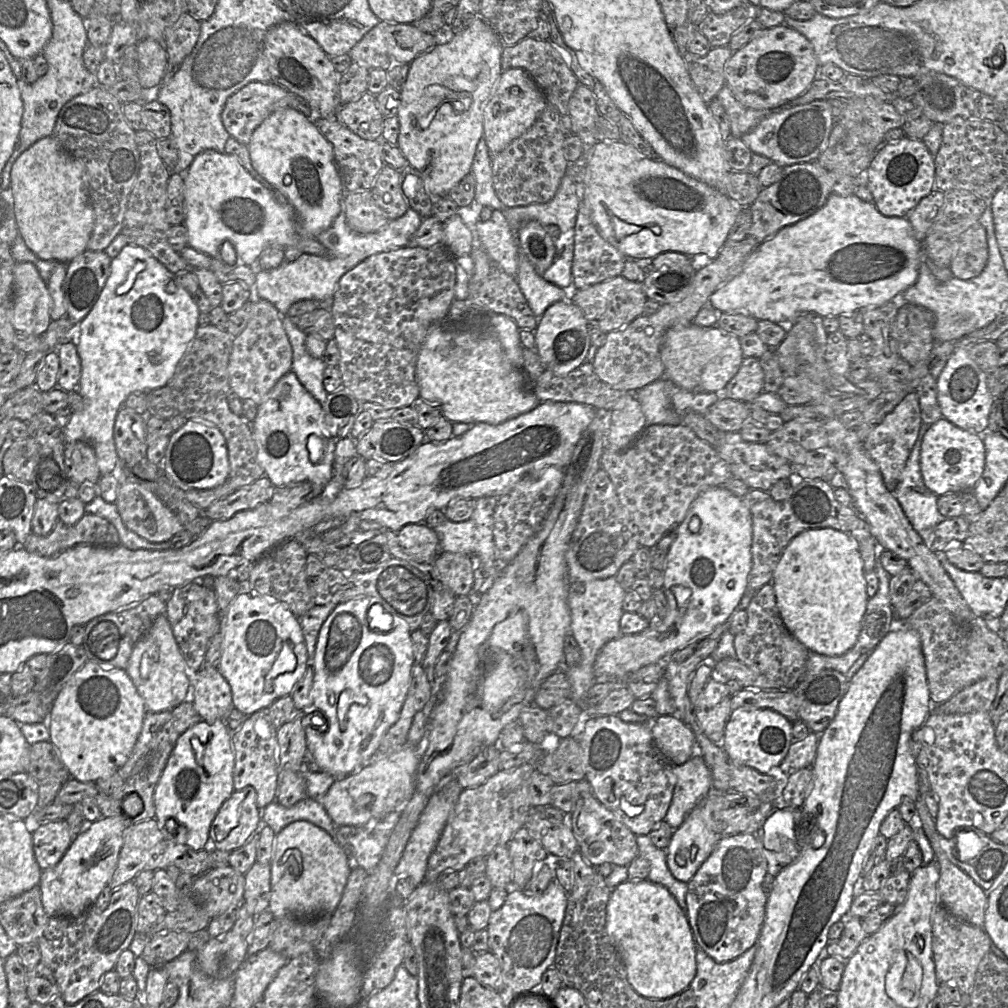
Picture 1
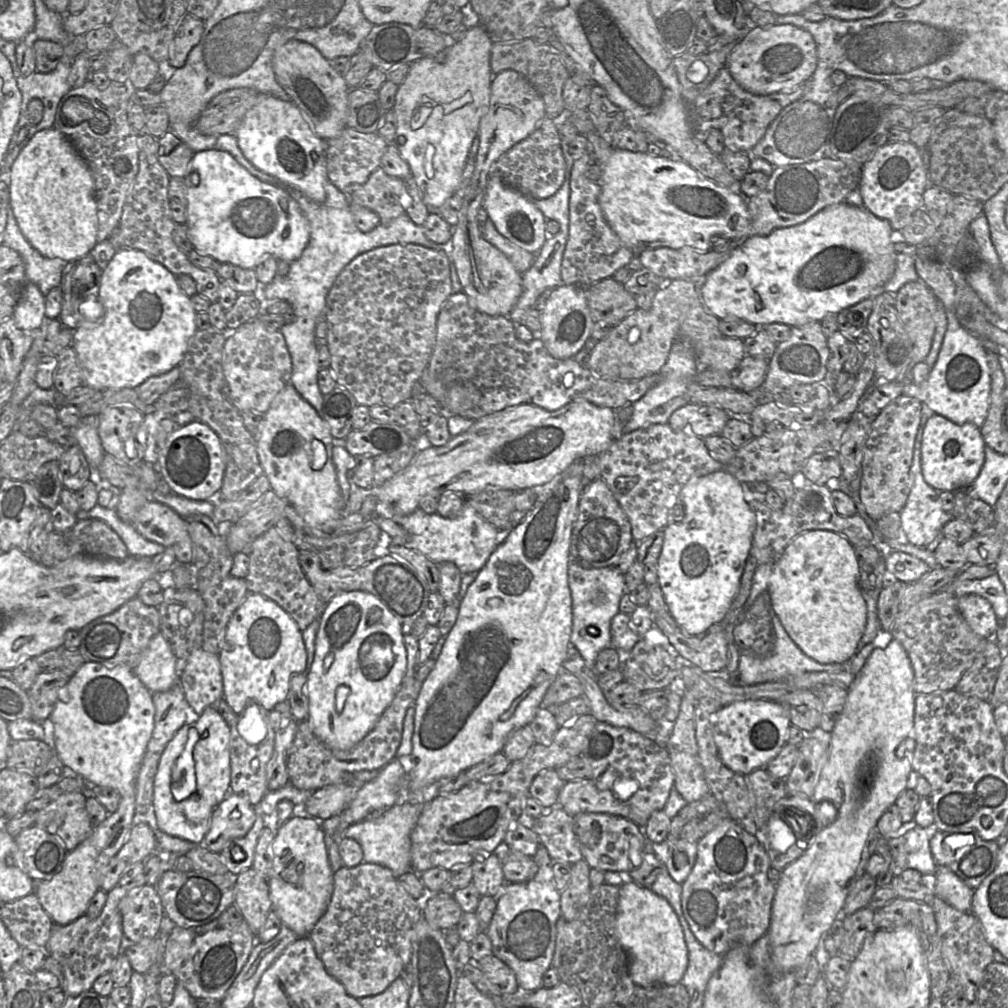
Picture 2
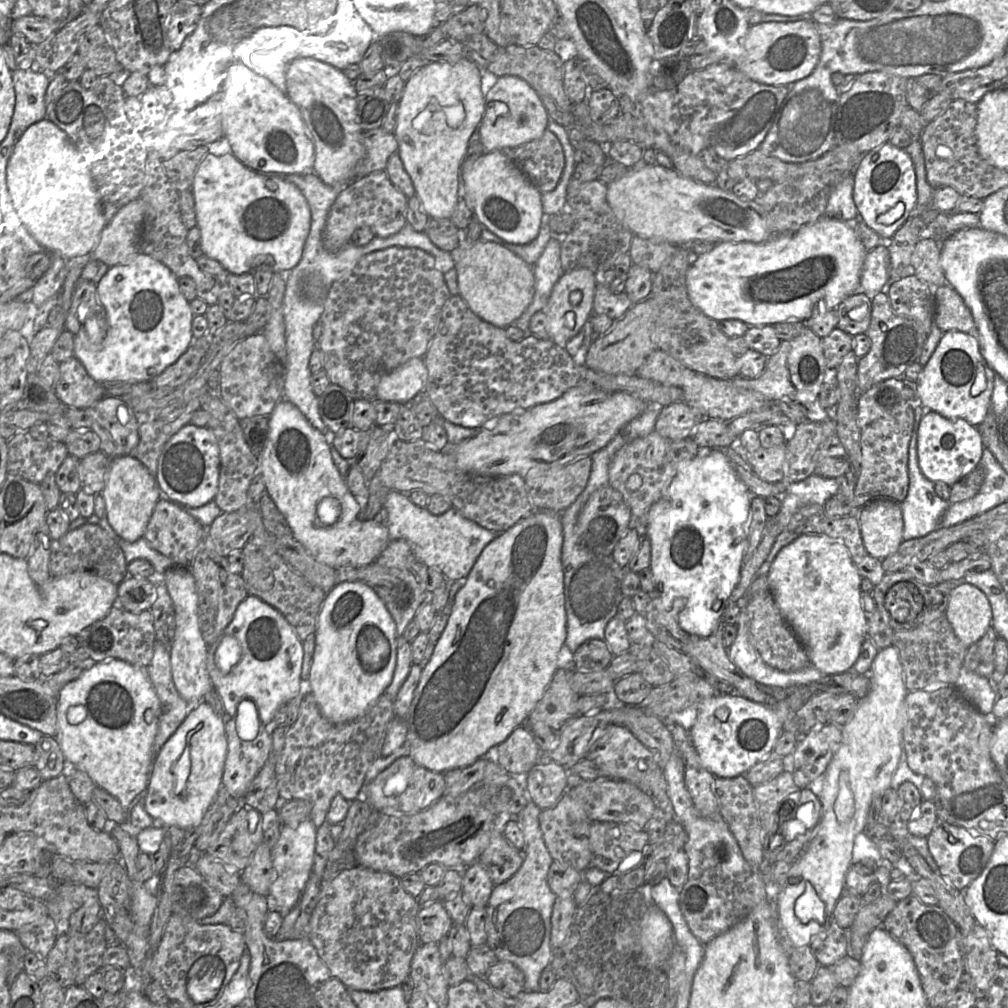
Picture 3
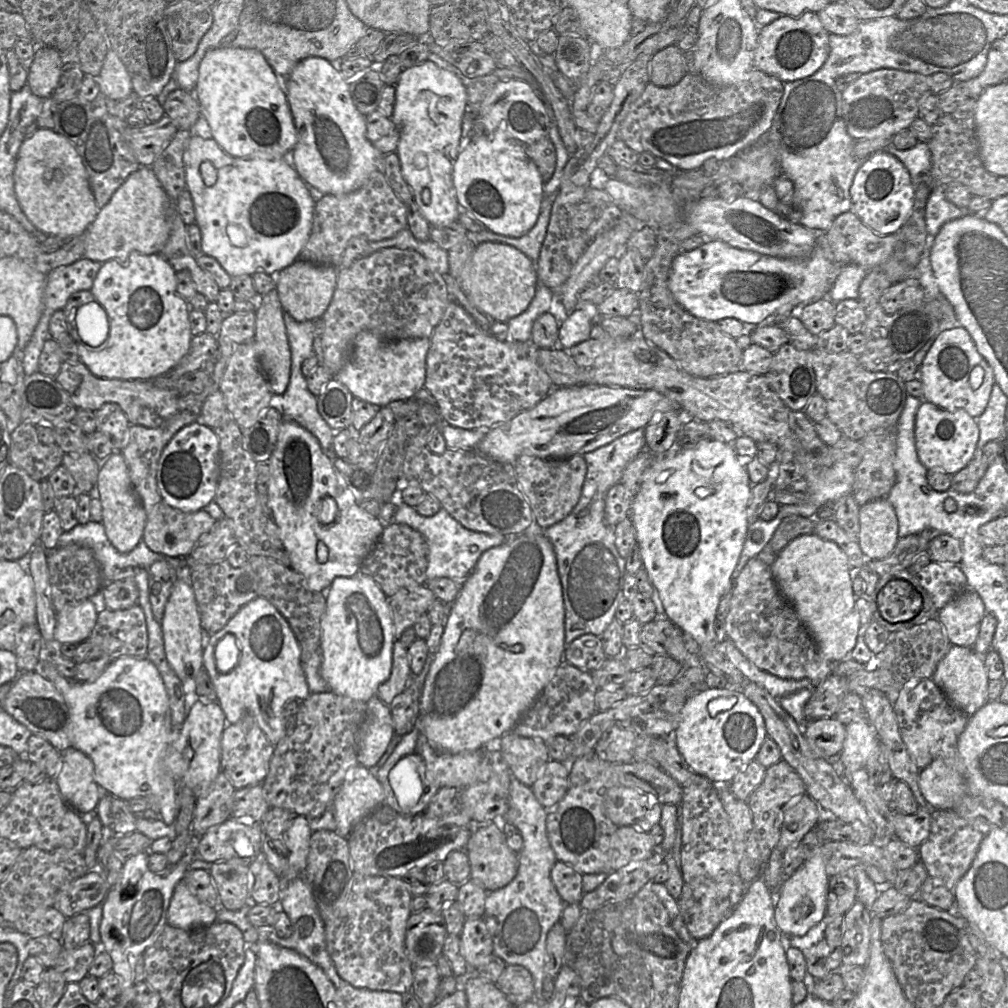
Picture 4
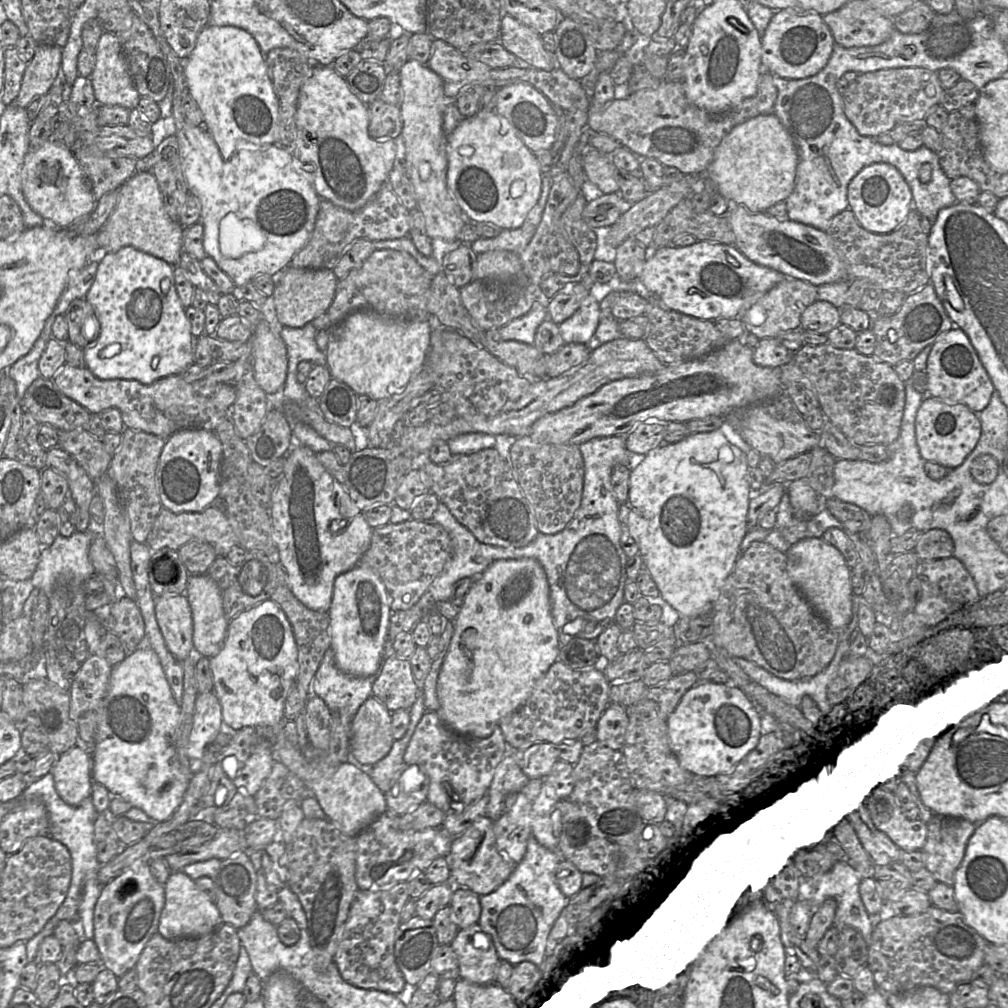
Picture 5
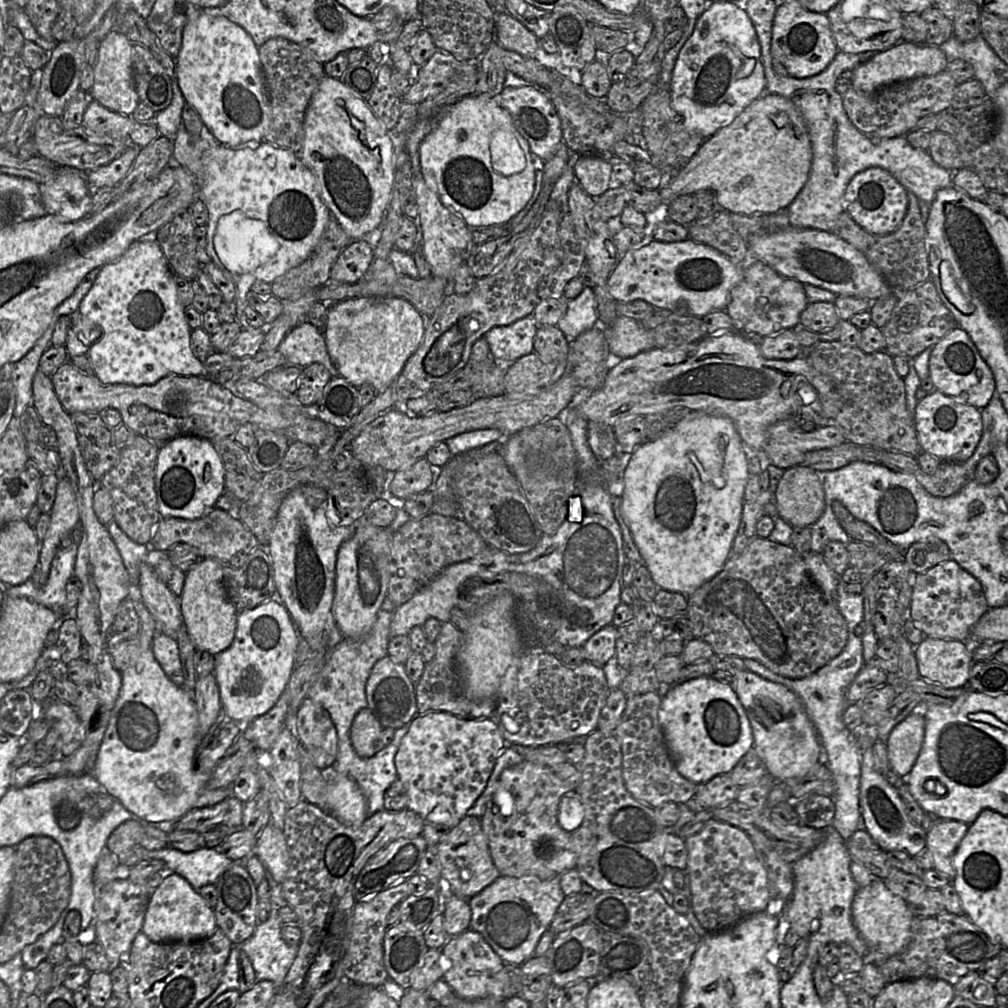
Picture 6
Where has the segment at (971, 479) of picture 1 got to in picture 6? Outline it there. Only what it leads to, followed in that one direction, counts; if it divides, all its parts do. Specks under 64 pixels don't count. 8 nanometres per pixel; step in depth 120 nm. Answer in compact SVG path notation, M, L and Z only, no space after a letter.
M939 390L918 401L914 423L922 451L940 461L964 463L975 451L983 433L980 409L970 404L962 404Z

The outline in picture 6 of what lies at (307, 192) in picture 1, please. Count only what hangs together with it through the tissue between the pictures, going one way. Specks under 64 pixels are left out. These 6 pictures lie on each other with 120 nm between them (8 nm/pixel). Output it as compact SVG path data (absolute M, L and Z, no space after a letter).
M201 10L200 14L196 18L190 19L183 28L181 49L175 58L175 72L178 85L183 94L185 102L195 109L205 127L210 131L218 143L231 149L240 149L239 145L241 144L250 141L261 142L264 140L263 138L270 121L269 95L265 84L261 61L259 58L258 47L255 45L251 36L241 26L234 22L231 22L229 19L222 15Z

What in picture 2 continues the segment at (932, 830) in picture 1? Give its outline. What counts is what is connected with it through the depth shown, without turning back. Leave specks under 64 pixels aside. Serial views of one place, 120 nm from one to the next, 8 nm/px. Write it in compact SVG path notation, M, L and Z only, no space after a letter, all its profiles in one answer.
M938 866L935 896L962 912L971 912L974 889L967 886L953 871Z

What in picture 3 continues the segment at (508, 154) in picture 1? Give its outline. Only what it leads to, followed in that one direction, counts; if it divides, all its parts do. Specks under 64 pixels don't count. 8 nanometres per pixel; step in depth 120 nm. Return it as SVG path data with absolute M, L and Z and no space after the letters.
M546 129L540 138L507 153L541 193L556 188L564 171L565 155L553 132Z

